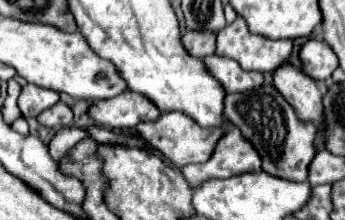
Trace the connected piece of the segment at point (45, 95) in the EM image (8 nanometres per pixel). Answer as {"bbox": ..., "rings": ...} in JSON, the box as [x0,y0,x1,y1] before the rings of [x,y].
{"bbox":[18,84,58,118],"rings":[[[26,84],[20,92],[18,98],[18,108],[22,112],[24,118],[36,118],[40,112],[44,112],[46,108],[52,108],[58,102],[58,94],[54,90],[48,88],[40,88],[40,86],[32,86]]]}

